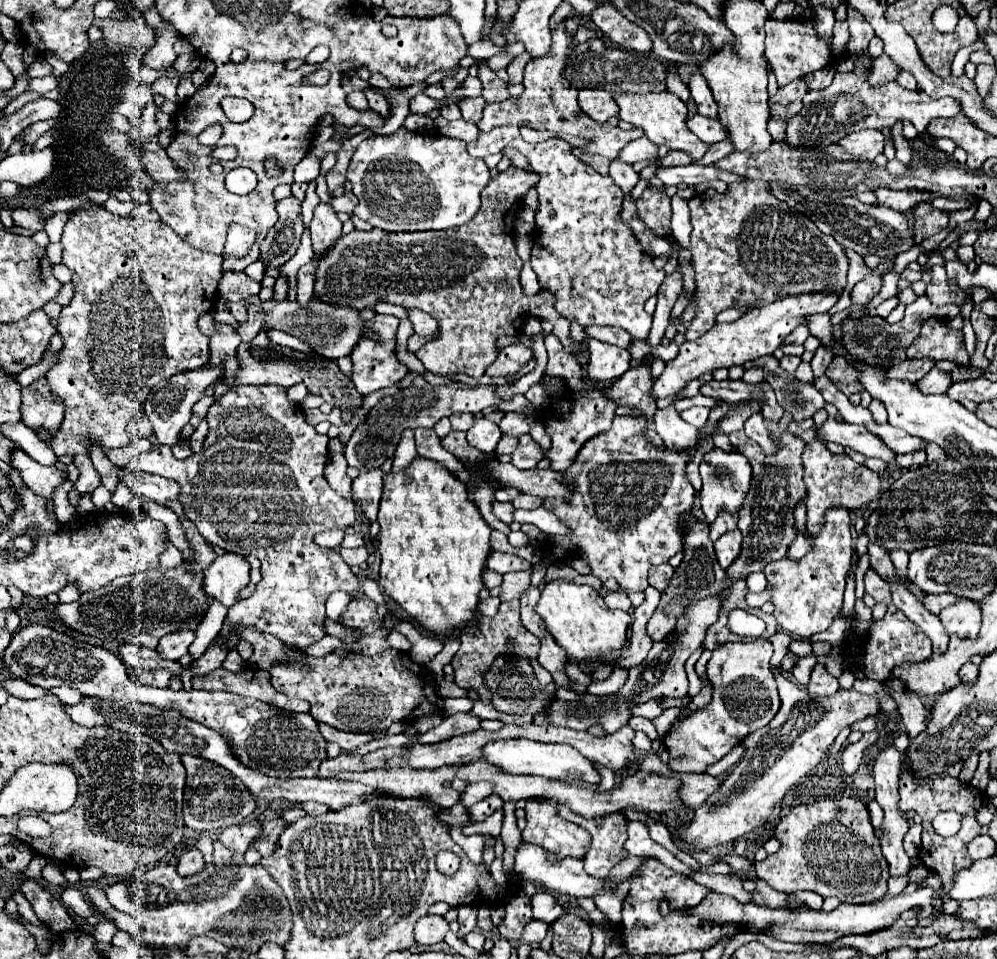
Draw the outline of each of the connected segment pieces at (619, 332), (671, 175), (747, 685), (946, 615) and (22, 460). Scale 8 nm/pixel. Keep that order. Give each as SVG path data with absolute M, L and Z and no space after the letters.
M587 326L585 330L587 330L589 338L595 338L595 340L601 340L607 344L615 344L619 348L629 348L633 342L631 334L617 326Z
M689 164L689 166L675 166L675 168L669 168L669 170L663 170L661 166L657 166L657 178L663 182L663 184L687 184L687 186L695 186L699 182L713 182L713 180L725 180L727 184L733 184L733 182L743 182L745 178L737 176L737 174L731 174L731 172L725 172L725 170L719 170L715 166L701 166L701 164Z
M765 638L751 642L723 644L713 650L707 676L713 684L713 700L695 712L681 712L679 726L665 734L663 744L669 752L669 768L683 774L705 774L707 766L719 762L747 734L769 724L779 710L775 674L771 672L773 646Z
M959 598L955 604L943 608L939 618L949 636L957 634L961 638L973 638L979 634L981 606L979 606L979 602Z
M21 448L11 452L11 466L21 474L23 482L39 496L51 498L55 486L63 484L63 472L55 466L43 466L35 462L31 456L27 456Z

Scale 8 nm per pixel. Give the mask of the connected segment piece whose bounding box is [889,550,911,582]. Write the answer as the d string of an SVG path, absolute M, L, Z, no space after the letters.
M891 550L891 552L889 552L889 558L891 558L895 570L899 570L897 574L899 574L901 578L905 578L907 582L911 582L911 580L907 578L907 562L909 562L909 554L907 554L905 550Z

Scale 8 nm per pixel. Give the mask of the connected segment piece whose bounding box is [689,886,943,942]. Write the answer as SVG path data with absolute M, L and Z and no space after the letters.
M919 886L915 892L911 894L885 894L881 900L873 900L867 904L839 904L833 912L823 912L823 910L799 910L799 912L791 912L787 908L767 908L767 906L757 906L757 904L741 904L729 896L723 894L709 894L709 902L705 902L705 906L701 906L701 910L689 910L689 914L705 914L705 918L717 918L717 922L733 922L733 918L745 918L745 922L749 922L749 926L753 926L751 934L759 934L765 932L771 938L783 940L783 942L833 942L841 936L847 934L869 934L875 930L883 930L895 924L895 920L905 912L911 910L915 906L925 908L931 904L931 900L939 896L943 898L943 888L937 892L933 892L933 888L929 886Z

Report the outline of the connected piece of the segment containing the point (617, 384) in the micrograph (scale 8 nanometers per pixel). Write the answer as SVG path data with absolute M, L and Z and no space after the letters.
M639 366L627 370L621 378L617 378L609 388L605 388L605 394L611 396L619 406L631 406L643 410L643 416L647 418L647 438L655 446L663 446L661 438L657 438L657 432L653 430L653 410L657 410L657 400L651 394L651 366Z

